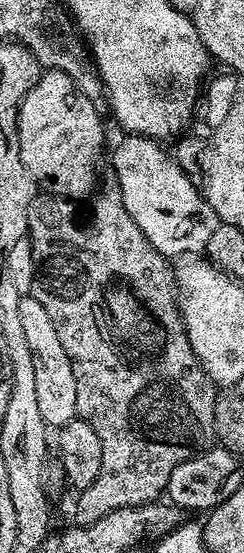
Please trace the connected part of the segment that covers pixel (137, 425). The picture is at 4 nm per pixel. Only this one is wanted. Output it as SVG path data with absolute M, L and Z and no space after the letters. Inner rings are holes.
M112 176L102 177L89 204L89 211L86 212L85 218L81 218L80 212L77 211L78 203L74 199L61 198L58 194L48 192L38 193L29 209L29 233L27 235L33 246L33 259L37 265L37 271L33 277L32 297L37 298L39 304L43 304L43 308L47 308L47 316L51 316L51 324L55 324L55 332L59 332L59 340L63 343L63 348L71 360L71 368L75 372L77 417L91 424L91 428L95 428L95 433L99 435L99 444L103 444L103 468L99 468L99 476L95 476L95 484L91 484L86 490L76 495L76 521L82 526L90 526L95 520L103 520L103 516L119 508L131 508L158 501L165 494L167 480L171 480L171 472L175 472L179 464L191 460L197 454L212 450L217 442L213 421L215 420L215 400L219 393L218 387L201 367L191 348L191 340L187 336L185 324L181 319L174 271L165 255L159 253L145 239L143 232L135 224L135 220L131 220L127 208L121 202L121 189L117 179Z

